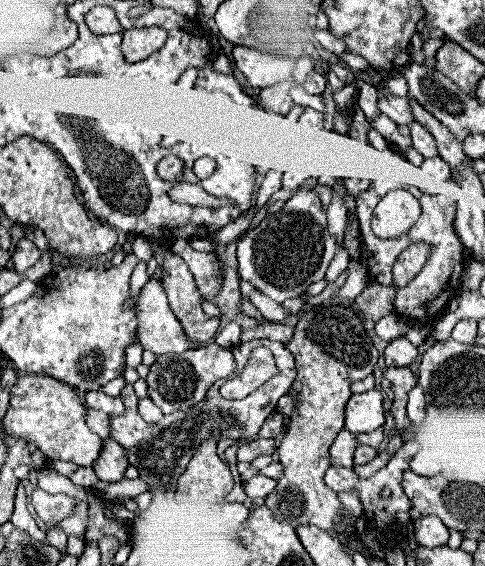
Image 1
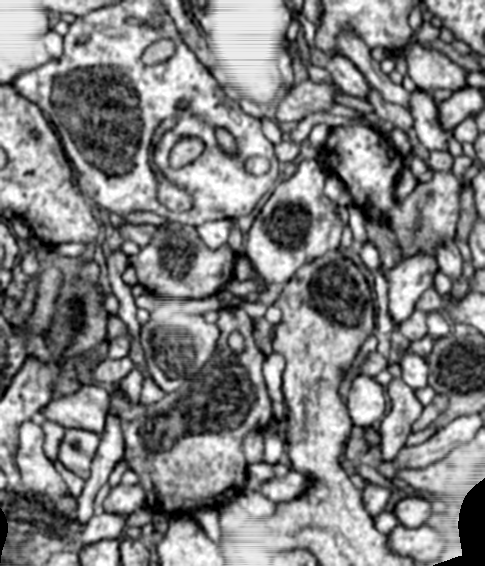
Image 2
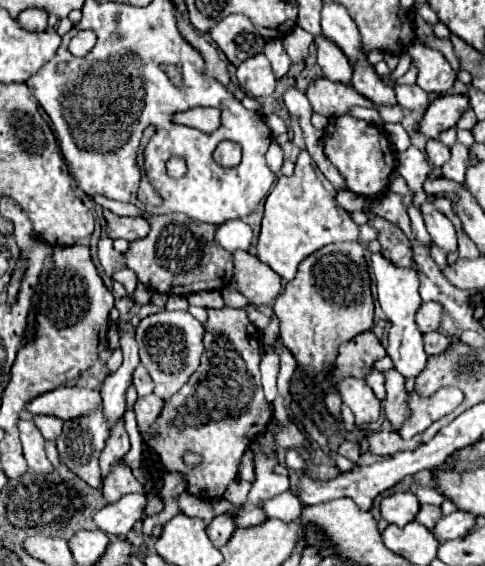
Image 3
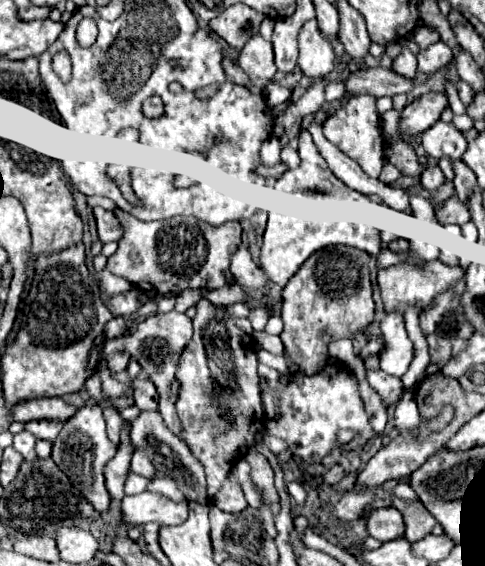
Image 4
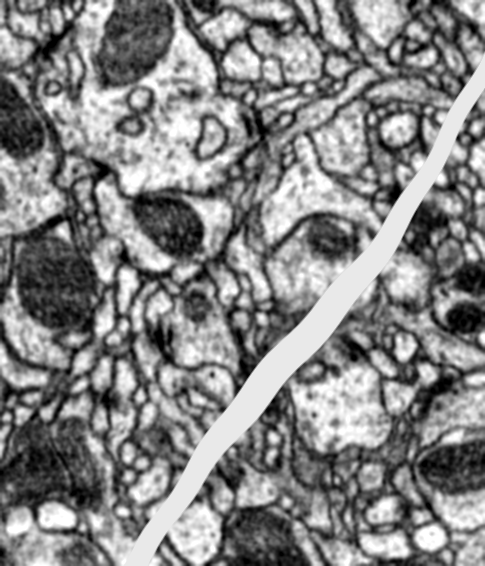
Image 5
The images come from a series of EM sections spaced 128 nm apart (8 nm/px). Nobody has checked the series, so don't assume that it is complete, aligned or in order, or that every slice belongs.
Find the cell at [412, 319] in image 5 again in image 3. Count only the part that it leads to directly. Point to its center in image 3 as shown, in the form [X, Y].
[434, 342]

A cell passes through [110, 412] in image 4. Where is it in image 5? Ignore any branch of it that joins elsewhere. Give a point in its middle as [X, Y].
[101, 377]

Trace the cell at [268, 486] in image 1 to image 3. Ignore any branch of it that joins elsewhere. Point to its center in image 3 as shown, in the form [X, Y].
[364, 484]

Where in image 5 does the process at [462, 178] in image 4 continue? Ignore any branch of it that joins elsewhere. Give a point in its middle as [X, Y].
[465, 174]

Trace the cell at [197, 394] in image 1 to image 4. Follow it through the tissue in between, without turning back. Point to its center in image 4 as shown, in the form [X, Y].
[158, 342]

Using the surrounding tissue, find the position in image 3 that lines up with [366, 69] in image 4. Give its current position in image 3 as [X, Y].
[363, 83]

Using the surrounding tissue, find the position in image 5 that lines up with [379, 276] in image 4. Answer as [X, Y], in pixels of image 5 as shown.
[390, 273]

